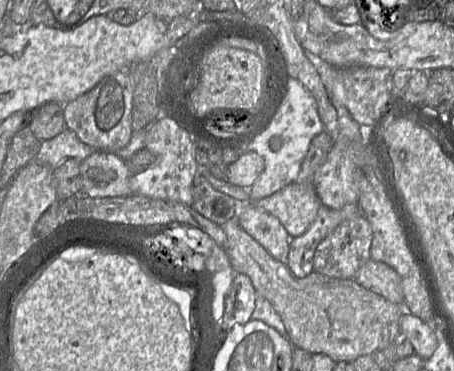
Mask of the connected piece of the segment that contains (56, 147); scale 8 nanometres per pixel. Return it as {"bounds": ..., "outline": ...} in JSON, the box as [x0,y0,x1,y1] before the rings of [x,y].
{"bounds":[35,127,97,169],"outline":[[[67,127],[54,138],[41,141],[35,161],[56,169],[69,158],[83,161],[96,151],[97,149],[82,142],[78,135]]]}

